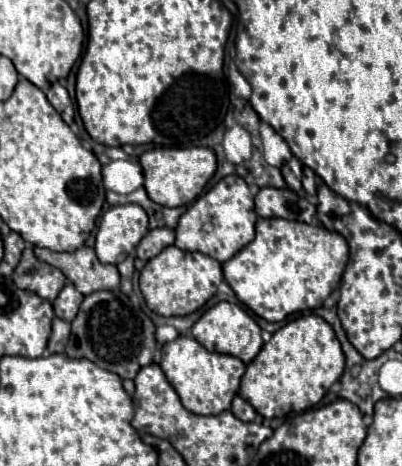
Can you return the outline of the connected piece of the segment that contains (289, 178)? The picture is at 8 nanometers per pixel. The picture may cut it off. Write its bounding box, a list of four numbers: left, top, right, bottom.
[282,160,302,192]

